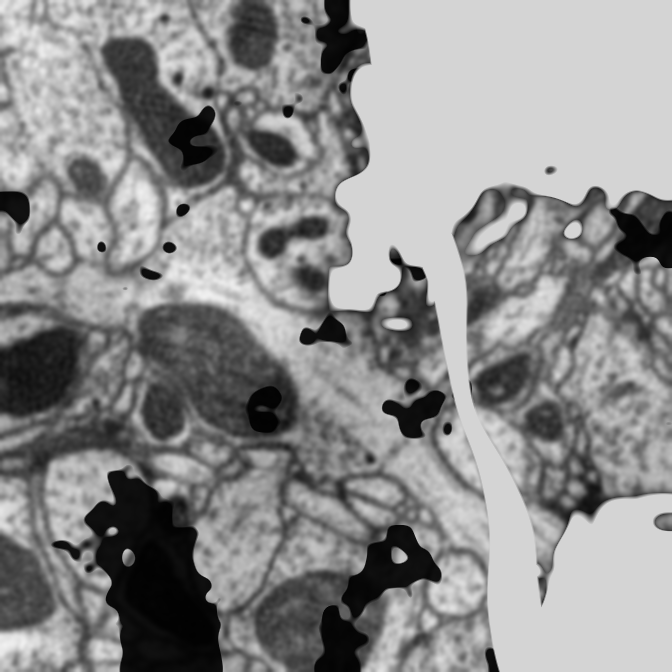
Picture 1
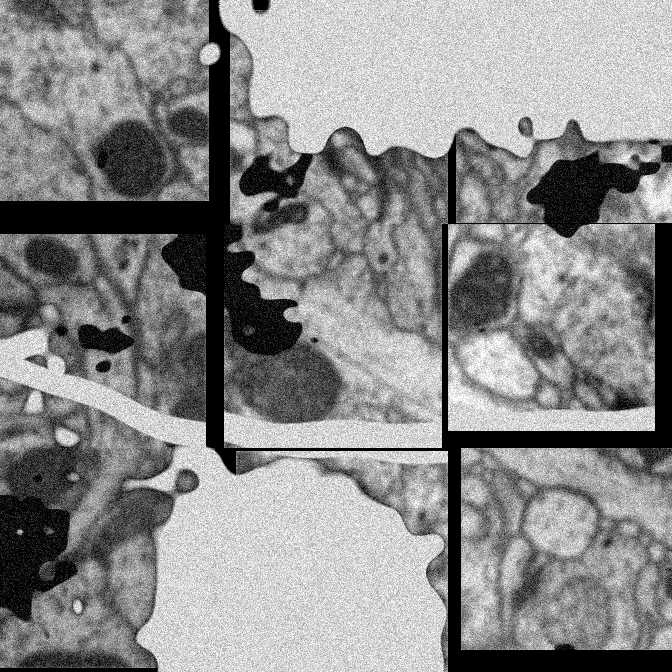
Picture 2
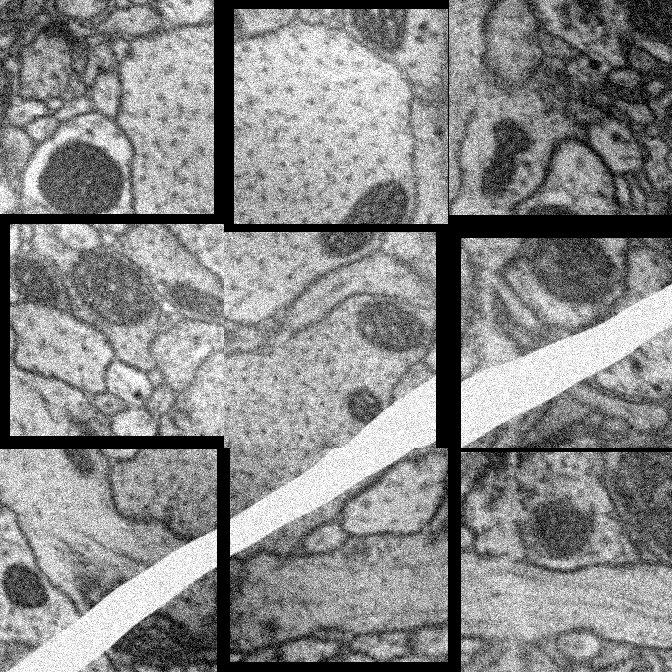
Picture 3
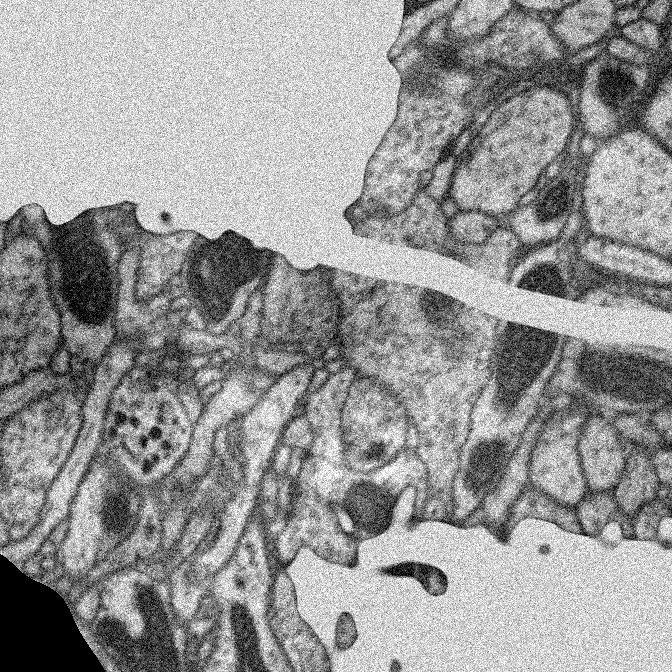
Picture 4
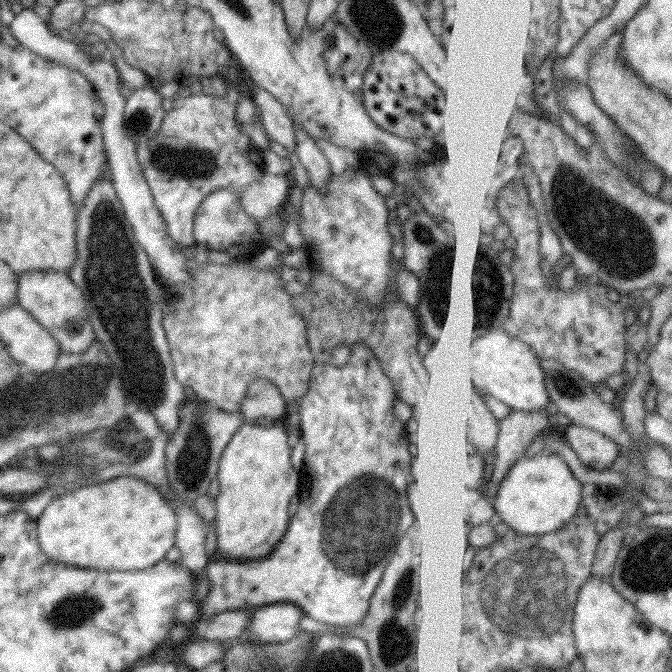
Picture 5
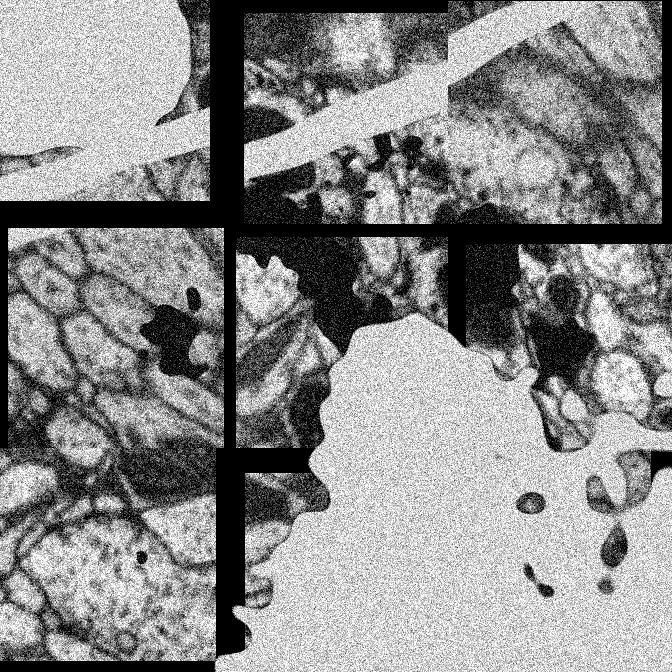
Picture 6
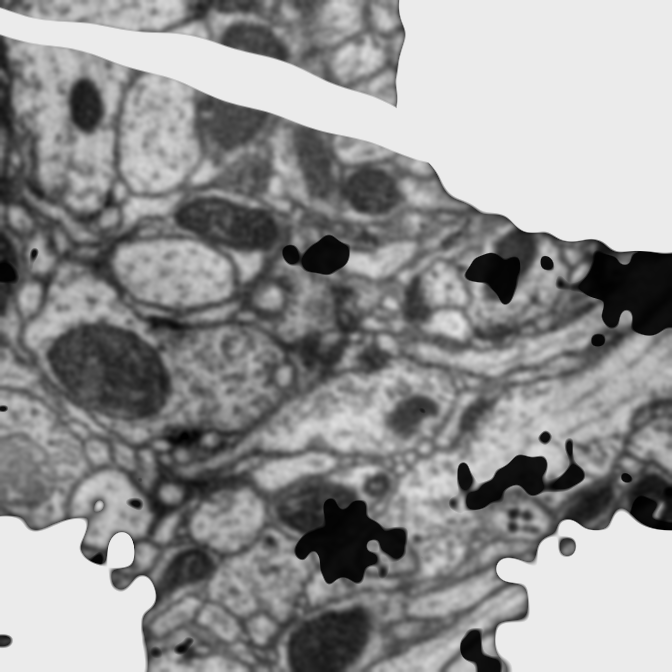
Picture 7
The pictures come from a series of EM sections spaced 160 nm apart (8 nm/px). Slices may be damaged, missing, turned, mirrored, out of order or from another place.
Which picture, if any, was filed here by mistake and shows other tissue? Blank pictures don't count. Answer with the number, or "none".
3

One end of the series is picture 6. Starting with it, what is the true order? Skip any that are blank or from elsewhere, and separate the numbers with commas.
6, 7, 5, 4, 2, 1

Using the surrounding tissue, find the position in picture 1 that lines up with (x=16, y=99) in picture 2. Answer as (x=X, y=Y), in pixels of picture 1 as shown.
(x=92, y=63)

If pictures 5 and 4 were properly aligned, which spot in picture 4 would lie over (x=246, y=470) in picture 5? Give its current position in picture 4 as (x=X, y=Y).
(x=504, y=182)

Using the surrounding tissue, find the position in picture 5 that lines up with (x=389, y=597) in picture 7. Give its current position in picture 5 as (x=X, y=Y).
(x=553, y=198)

